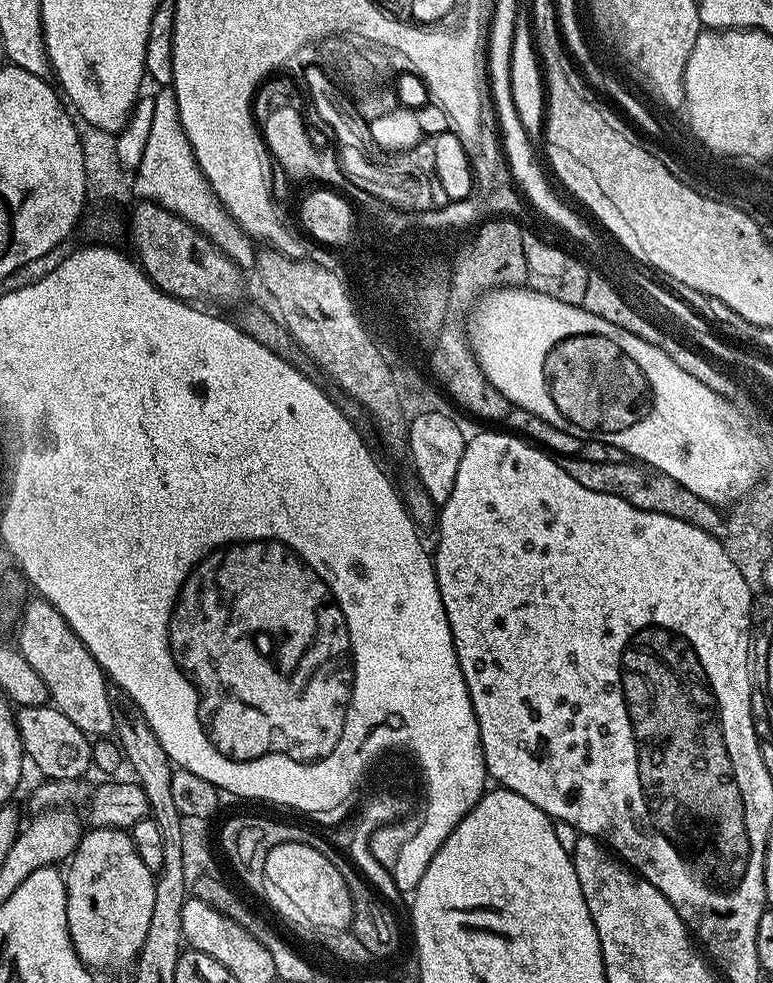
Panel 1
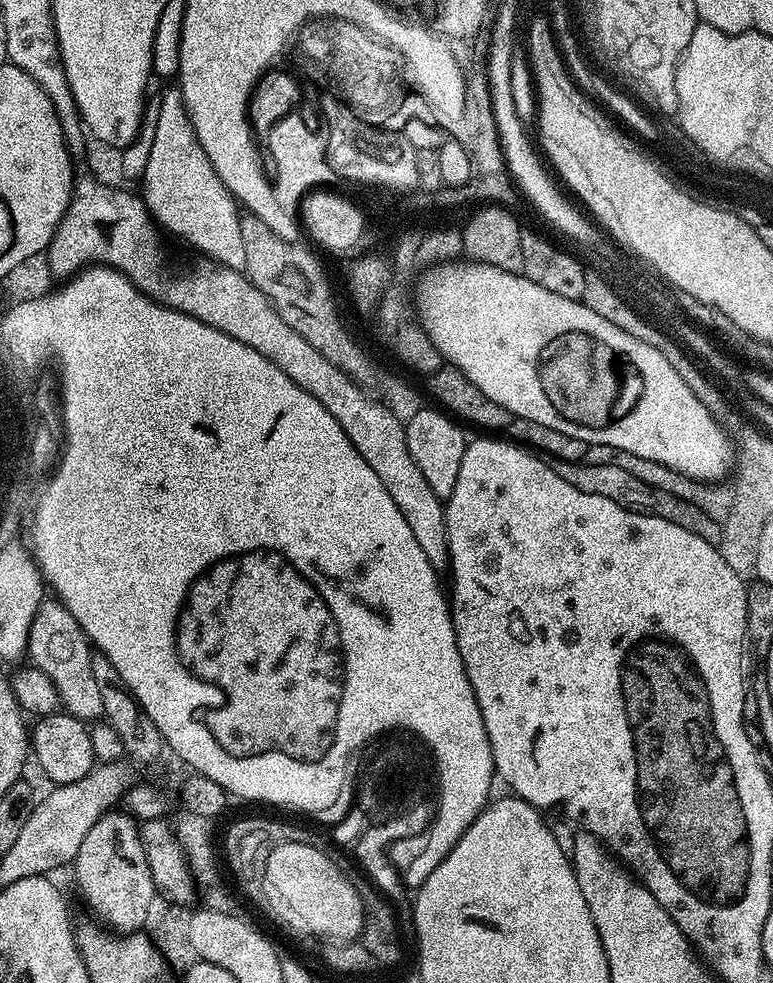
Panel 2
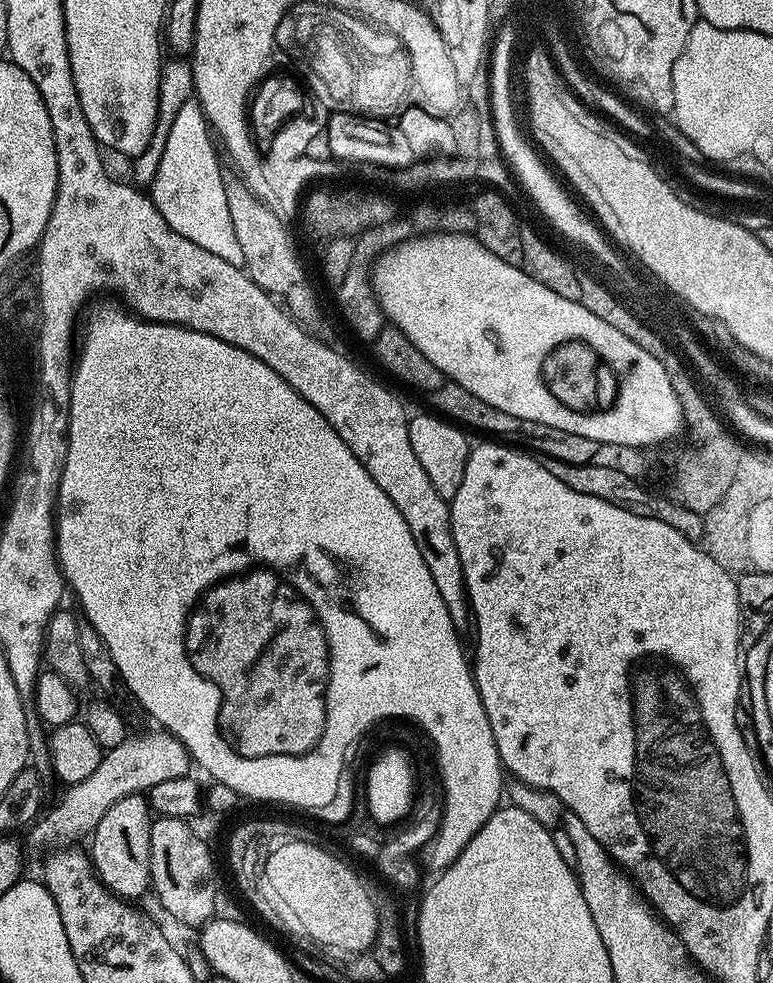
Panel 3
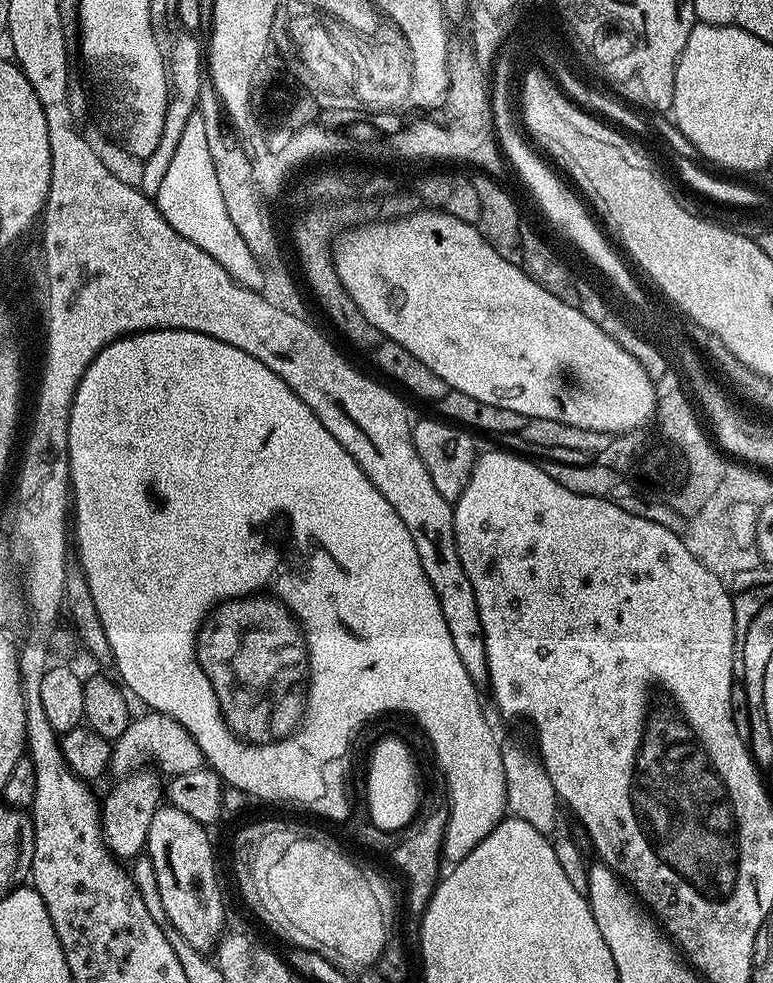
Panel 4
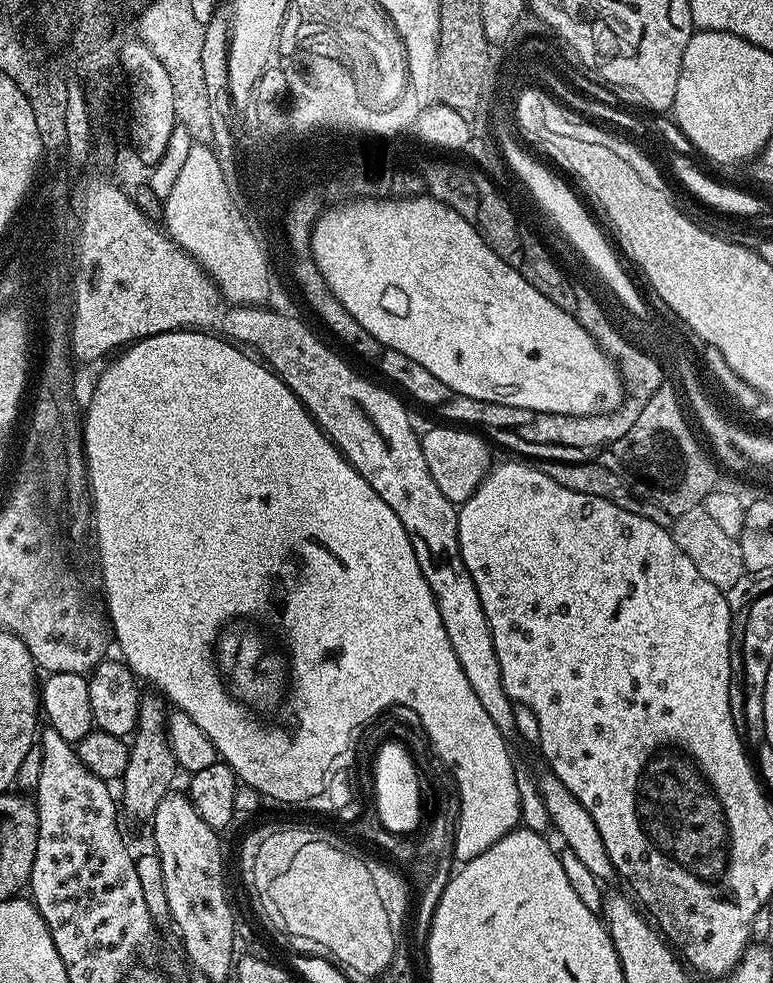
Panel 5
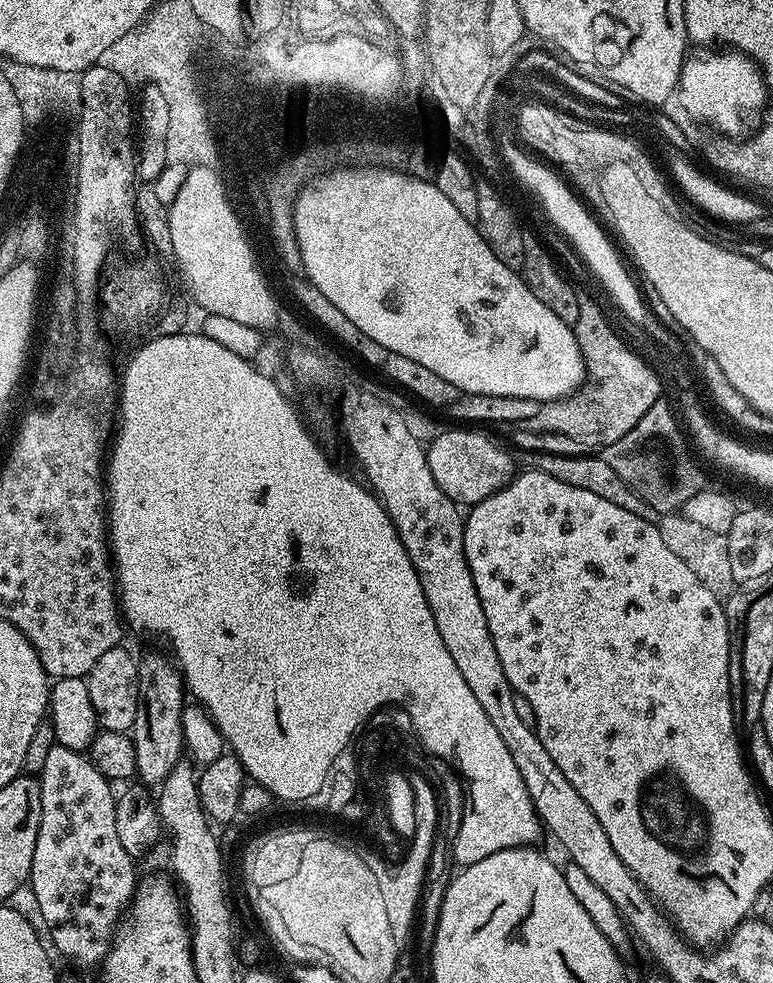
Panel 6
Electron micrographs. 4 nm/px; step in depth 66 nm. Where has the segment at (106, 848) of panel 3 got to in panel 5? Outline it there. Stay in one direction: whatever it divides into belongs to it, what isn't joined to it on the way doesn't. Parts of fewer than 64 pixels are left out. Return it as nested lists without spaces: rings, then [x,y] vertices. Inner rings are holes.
[[[149,692],[139,699],[138,722],[136,730],[130,736],[128,765],[122,777],[124,789],[118,792],[118,804],[132,820],[151,821],[154,810],[158,810],[158,802],[173,791],[172,779],[178,773],[178,765],[171,742],[166,731],[168,706],[159,693]]]

